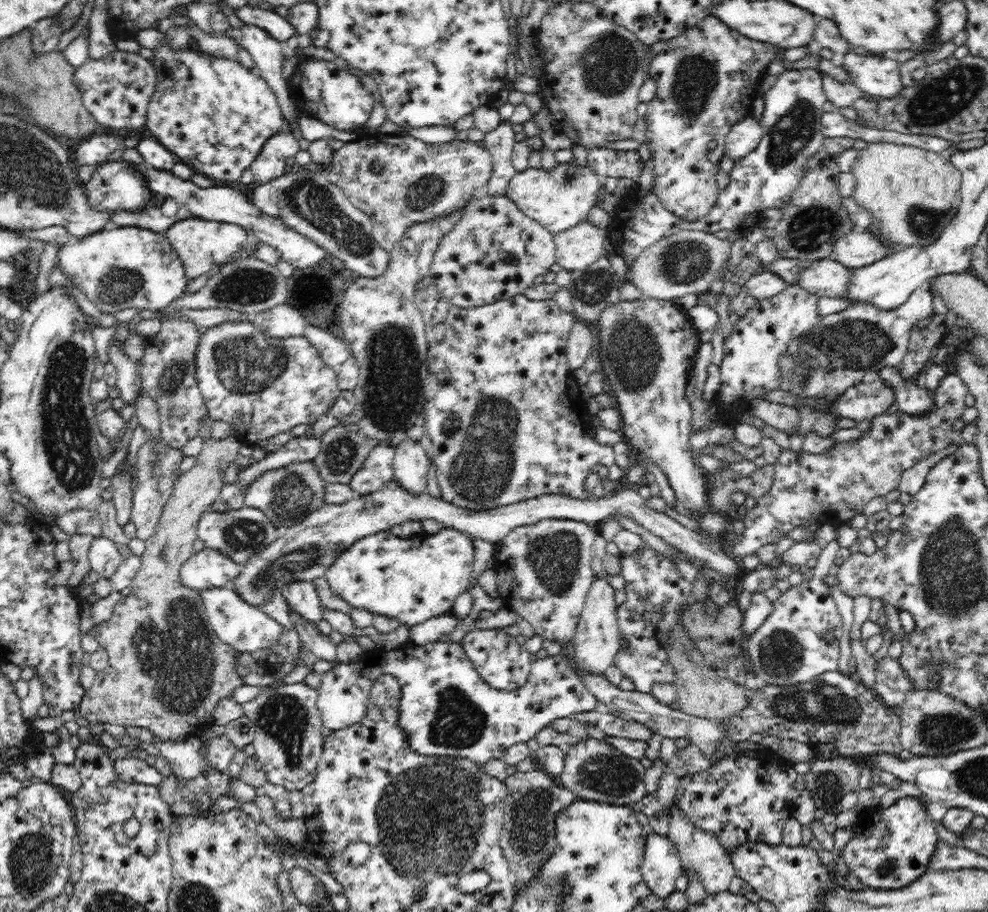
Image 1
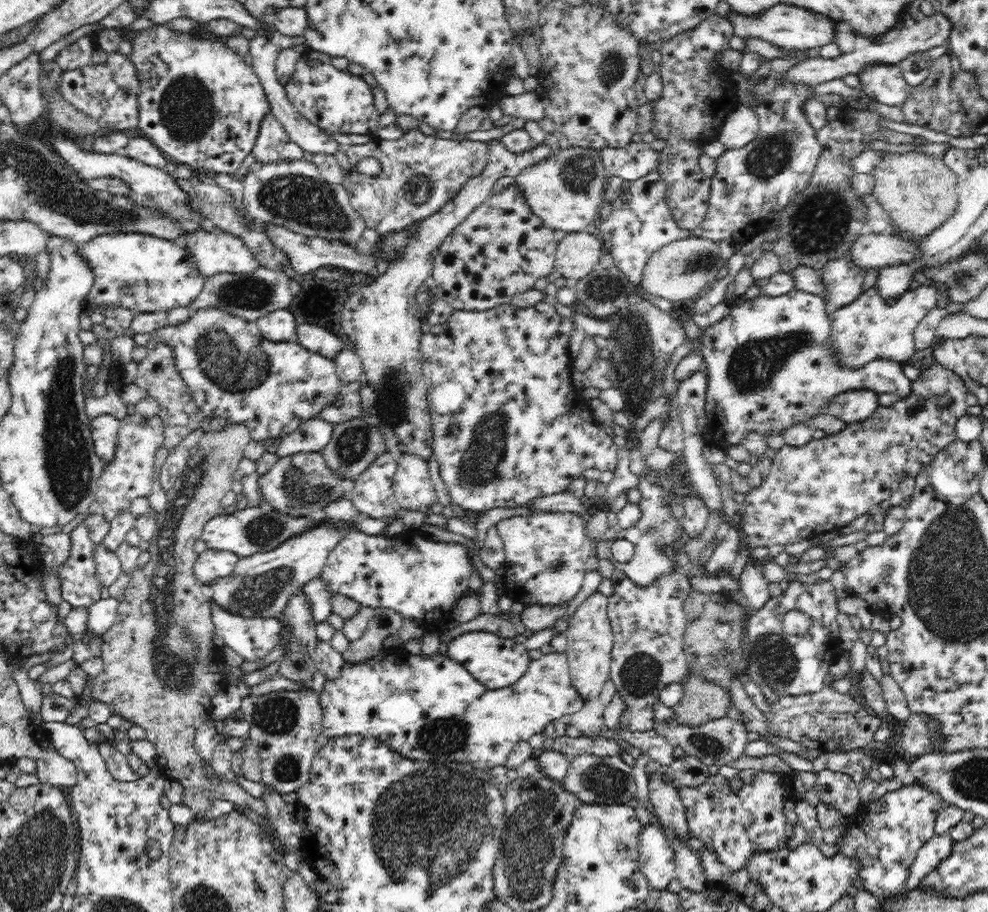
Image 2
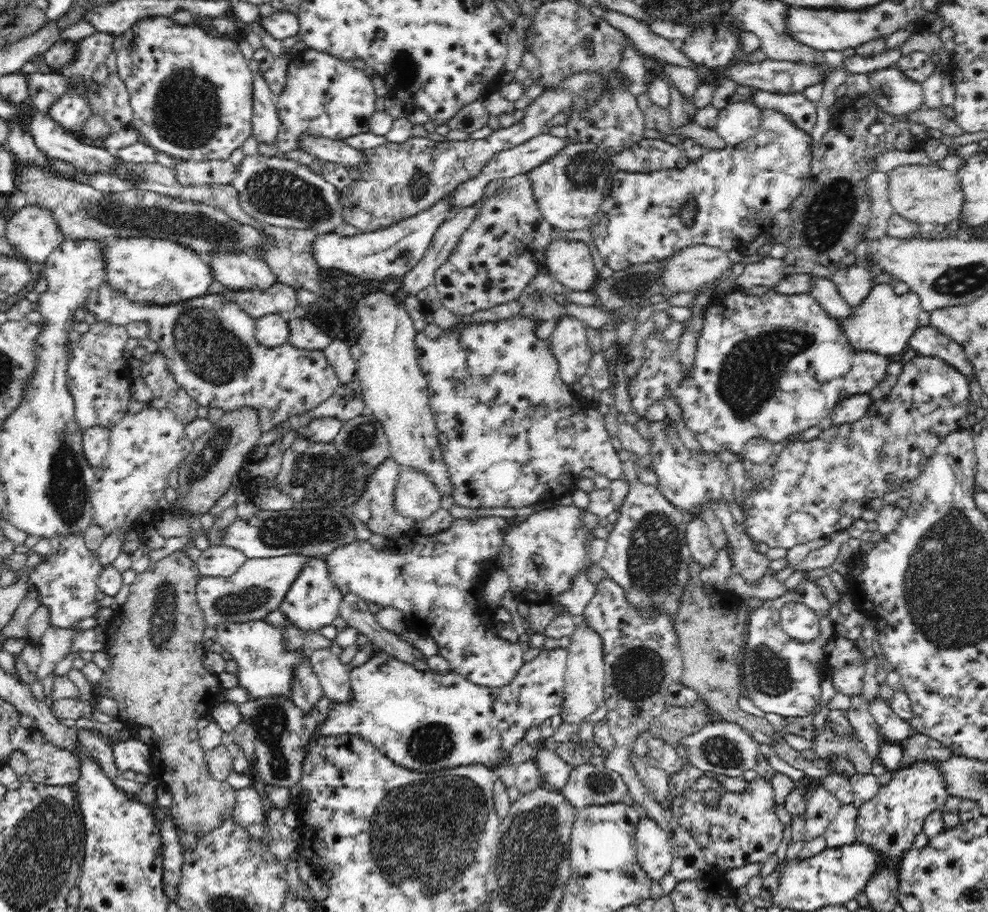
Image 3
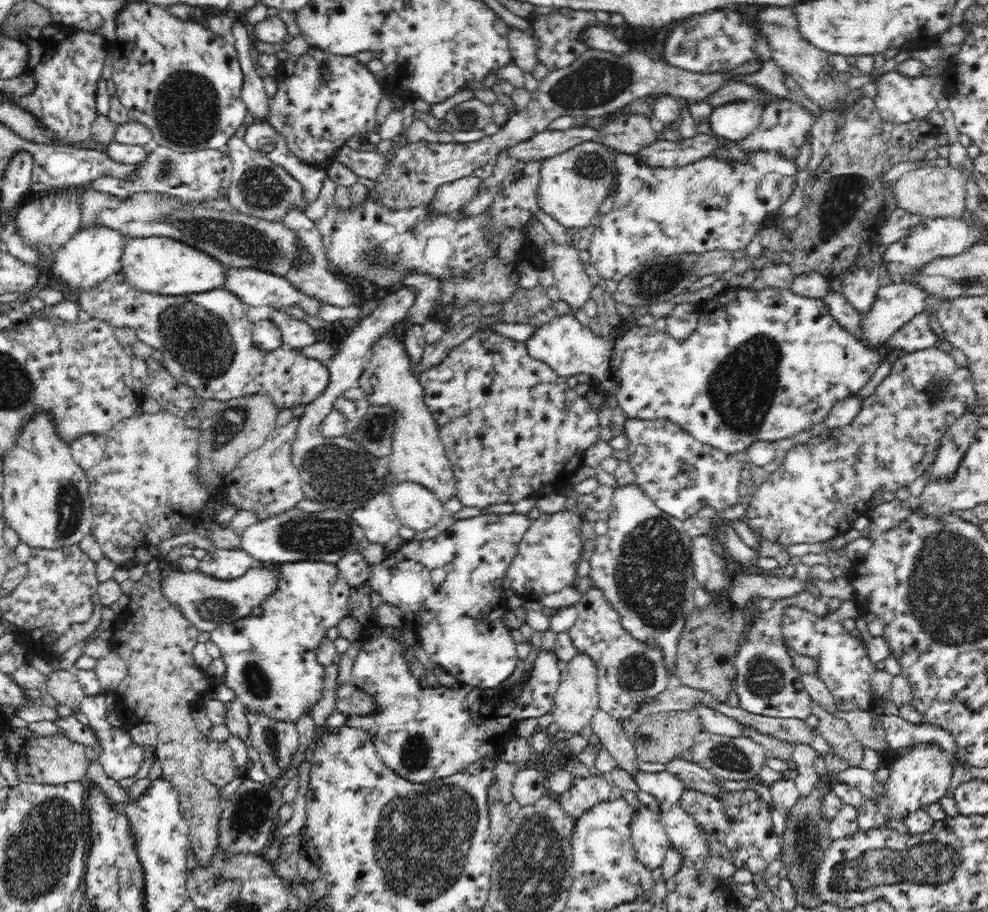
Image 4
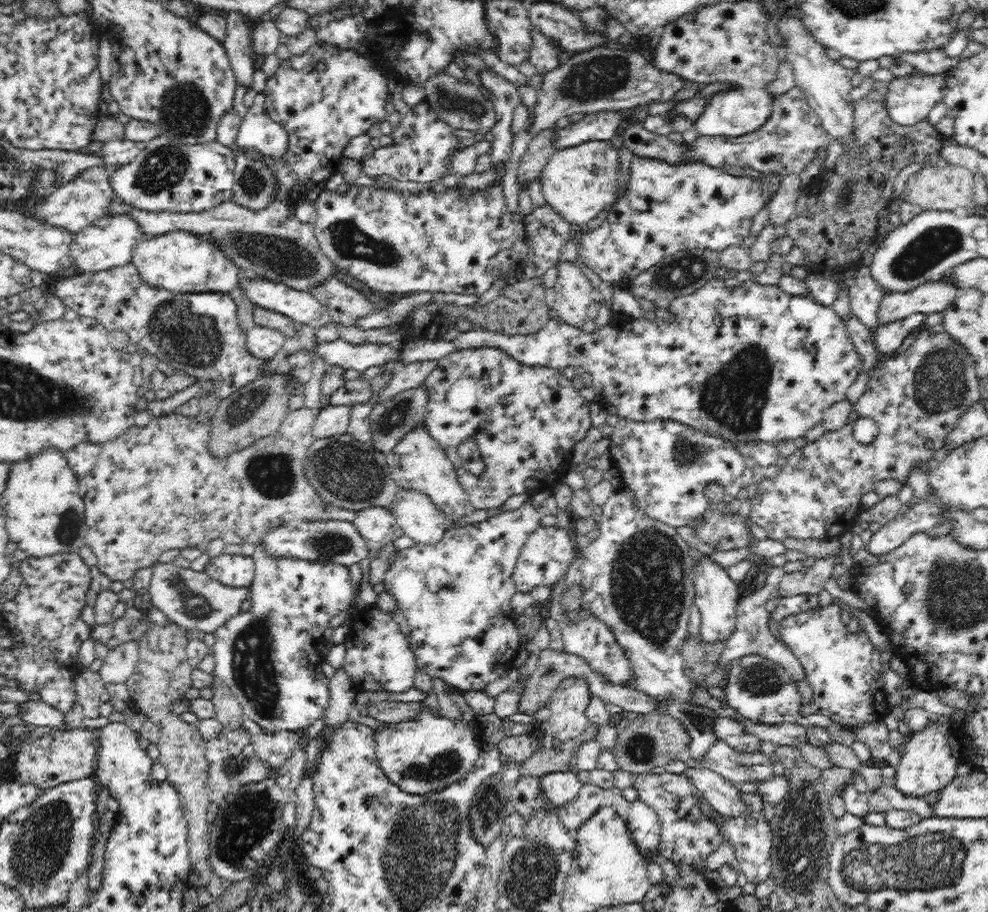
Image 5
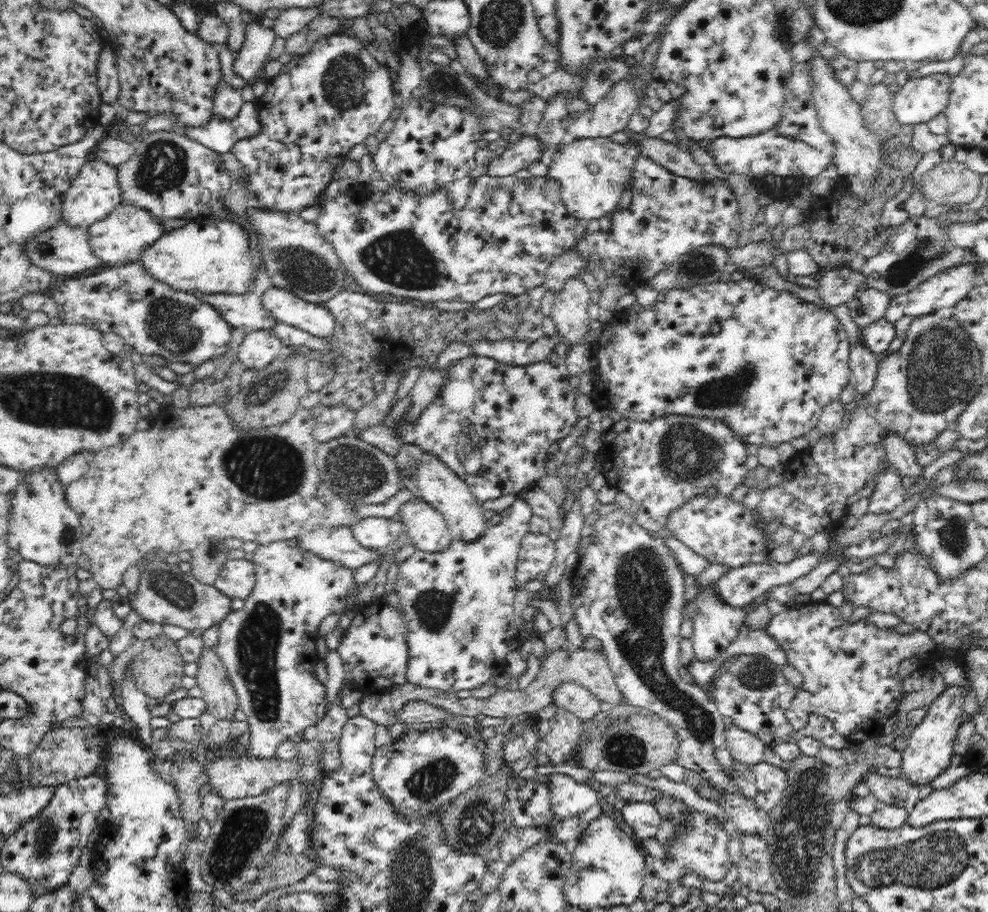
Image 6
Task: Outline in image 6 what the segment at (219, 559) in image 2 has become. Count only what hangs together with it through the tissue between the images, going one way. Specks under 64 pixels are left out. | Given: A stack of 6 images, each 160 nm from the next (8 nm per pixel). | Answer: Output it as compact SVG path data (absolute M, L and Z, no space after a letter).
M248 558L228 559L220 569L215 587L228 598L246 600L255 587L255 568Z

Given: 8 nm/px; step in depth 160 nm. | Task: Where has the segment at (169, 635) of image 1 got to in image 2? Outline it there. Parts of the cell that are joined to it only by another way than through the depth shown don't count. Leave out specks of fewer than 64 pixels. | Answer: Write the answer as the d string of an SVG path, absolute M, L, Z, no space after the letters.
M242 423L227 425L219 431L208 431L205 432L200 440L197 442L196 453L189 454L184 471L178 477L176 483L174 484L171 490L167 492L167 506L162 512L157 512L157 519L155 520L156 524L153 527L152 536L149 538L149 551L152 556L149 558L149 561L144 564L143 567L137 568L132 572L131 579L129 580L128 586L124 591L124 599L122 602L119 602L118 605L118 614L116 615L116 622L110 630L106 631L100 636L100 648L101 654L100 658L103 662L102 672L97 676L93 677L94 680L94 690L93 698L96 701L104 702L111 705L113 714L118 714L122 718L125 718L127 721L130 721L136 726L142 726L146 729L147 739L155 746L157 750L156 754L156 767L155 771L160 772L164 778L169 781L177 781L182 786L182 794L180 796L180 802L184 803L184 806L188 806L194 813L192 818L192 823L200 824L207 820L207 812L210 810L211 806L218 799L228 800L232 802L237 808L239 806L245 805L250 809L254 810L260 817L264 818L266 816L266 808L264 806L264 801L262 798L254 799L246 790L242 789L237 783L233 781L220 781L216 780L214 776L210 773L210 767L208 763L200 758L200 755L196 752L194 746L195 739L195 730L203 722L211 719L211 698L220 692L225 685L225 678L220 669L215 664L216 660L216 650L209 648L210 640L214 638L215 635L215 625L212 623L212 613L211 613L211 600L208 596L204 595L204 592L201 591L201 587L204 583L201 583L200 580L196 578L196 575L193 574L194 564L196 564L196 559L198 558L198 553L194 551L194 542L201 538L203 531L203 526L215 516L218 516L219 513L223 511L220 508L220 500L224 498L224 495L227 494L232 489L232 484L234 483L233 475L236 472L236 467L238 463L244 458L244 448L251 441L251 436L249 435L248 427Z

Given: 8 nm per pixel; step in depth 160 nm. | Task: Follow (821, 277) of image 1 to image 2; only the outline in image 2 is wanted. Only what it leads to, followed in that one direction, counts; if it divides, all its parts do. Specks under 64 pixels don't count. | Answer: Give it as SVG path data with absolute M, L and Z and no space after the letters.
M849 255L828 261L820 271L829 296L827 303L825 303L828 314L836 312L838 308L852 304L864 292L862 286L864 286L865 271L856 266Z

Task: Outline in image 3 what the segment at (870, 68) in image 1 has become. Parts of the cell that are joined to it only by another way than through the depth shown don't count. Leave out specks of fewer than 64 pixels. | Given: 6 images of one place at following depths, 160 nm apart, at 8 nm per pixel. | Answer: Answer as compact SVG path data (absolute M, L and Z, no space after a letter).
M895 66L878 69L869 81L876 96L876 106L898 121L924 108L920 82L908 78Z

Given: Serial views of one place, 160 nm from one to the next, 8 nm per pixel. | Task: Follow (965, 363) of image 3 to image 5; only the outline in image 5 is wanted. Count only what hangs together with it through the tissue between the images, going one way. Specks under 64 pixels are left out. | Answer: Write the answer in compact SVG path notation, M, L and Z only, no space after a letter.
M916 313L896 322L878 324L873 330L874 345L880 355L892 353L900 348L904 338L911 332L922 332L926 315Z

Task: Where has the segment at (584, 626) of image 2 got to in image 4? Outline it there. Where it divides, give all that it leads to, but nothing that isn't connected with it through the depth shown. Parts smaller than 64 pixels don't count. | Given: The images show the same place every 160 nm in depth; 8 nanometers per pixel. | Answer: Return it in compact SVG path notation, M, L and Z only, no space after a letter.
M576 652L574 657L561 668L558 690L549 713L554 717L553 722L556 723L558 730L578 734L582 728L590 724L598 708L596 665L588 655Z

